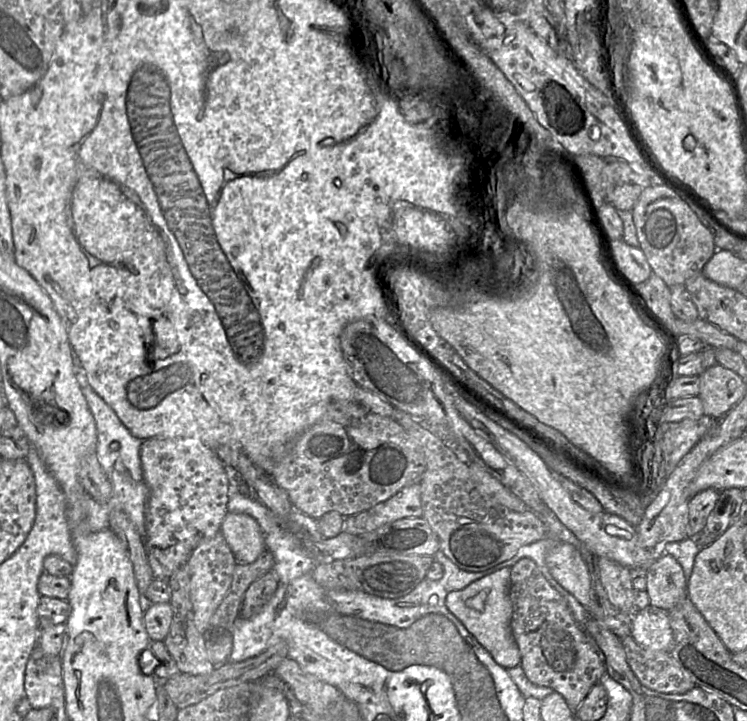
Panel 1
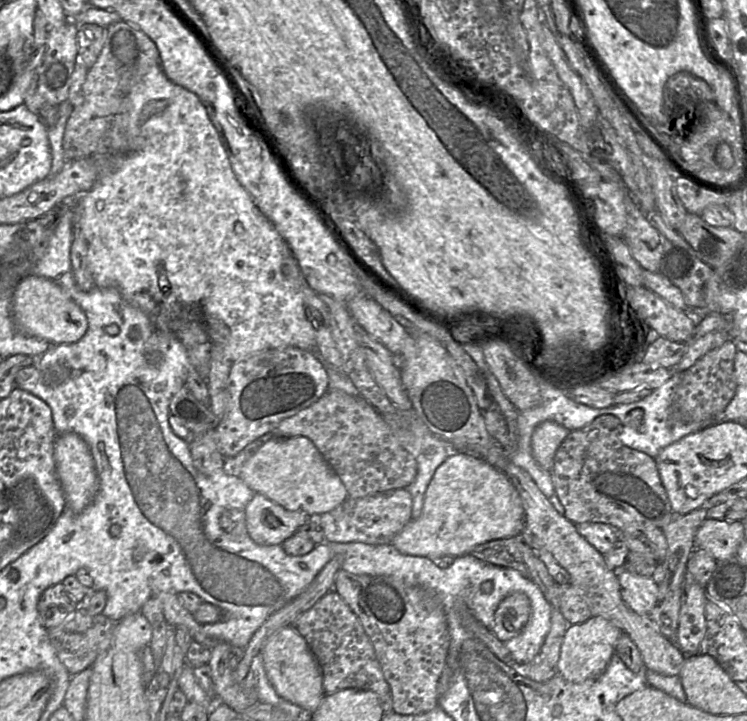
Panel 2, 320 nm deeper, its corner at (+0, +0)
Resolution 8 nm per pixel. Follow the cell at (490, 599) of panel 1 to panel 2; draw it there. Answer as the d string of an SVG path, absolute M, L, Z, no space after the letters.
M522 592L507 595L498 605L494 613L491 630L497 638L506 642L521 633L531 615L531 603Z

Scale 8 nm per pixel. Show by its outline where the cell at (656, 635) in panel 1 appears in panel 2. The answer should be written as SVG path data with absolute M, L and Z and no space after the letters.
M616 568L620 593L625 604L639 615L650 615L657 603L658 585L652 576L642 576Z

